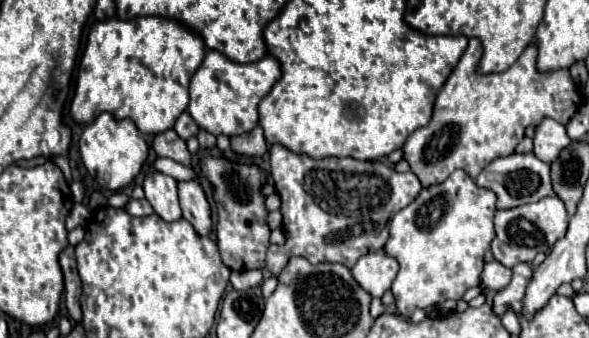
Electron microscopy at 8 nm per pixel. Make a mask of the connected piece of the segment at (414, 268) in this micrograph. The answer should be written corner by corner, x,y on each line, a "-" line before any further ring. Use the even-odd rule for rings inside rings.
455,170
443,184
423,188
421,194
405,210
399,210
393,216
389,224
389,240
383,250
399,262
399,272
391,284
391,292
395,296
395,306
403,318
411,318
415,308
431,310
445,300
459,300
469,288
479,286
483,256
495,236
493,214
495,194
477,188
477,184
463,170

